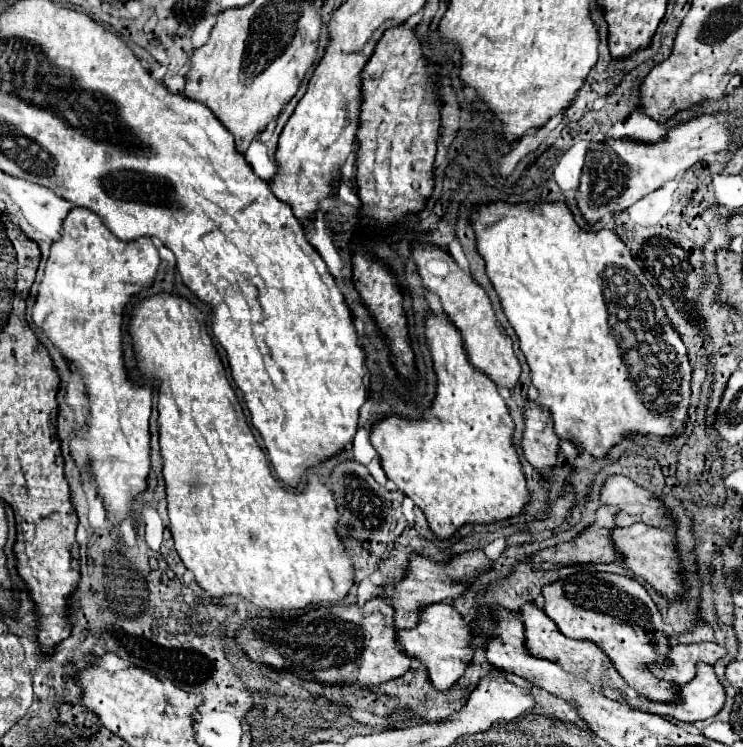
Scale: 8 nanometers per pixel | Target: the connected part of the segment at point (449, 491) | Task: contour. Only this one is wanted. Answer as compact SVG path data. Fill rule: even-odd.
M431 313L425 327L427 345L431 349L437 373L437 397L433 399L429 413L419 421L407 421L389 415L385 421L375 423L371 431L371 445L377 449L387 477L425 513L433 535L441 541L447 541L467 523L489 525L521 515L525 505L531 501L531 493L527 489L525 473L513 445L515 423L497 387L487 375L479 373L469 363L461 345L461 335L447 319Z

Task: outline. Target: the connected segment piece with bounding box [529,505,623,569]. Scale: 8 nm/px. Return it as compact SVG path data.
M603 505L599 511L597 511L597 519L591 527L587 527L575 541L571 543L561 543L557 547L551 547L551 549L543 549L539 551L537 555L531 557L529 565L531 567L537 567L537 569L555 569L555 565L577 565L577 563L621 563L623 561L623 555L621 551L615 549L613 541L611 541L611 531L617 527L615 525L615 515L617 515L617 509L609 507L609 505Z

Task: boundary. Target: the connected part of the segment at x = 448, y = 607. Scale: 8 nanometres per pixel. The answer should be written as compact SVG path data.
M437 603L423 607L419 615L419 625L415 629L401 629L397 631L397 643L409 653L409 657L419 659L429 669L429 679L435 689L449 689L455 685L467 665L473 663L473 635L477 631L459 615L459 611L451 603Z

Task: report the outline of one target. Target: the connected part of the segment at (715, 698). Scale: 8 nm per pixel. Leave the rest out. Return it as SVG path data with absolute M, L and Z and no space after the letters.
M699 663L697 675L689 683L679 687L679 695L681 701L677 703L653 703L653 701L645 701L635 693L627 693L623 695L623 699L629 705L631 703L645 705L651 713L671 715L679 721L689 721L689 723L699 719L709 719L717 715L725 705L725 689L719 683L717 675L713 673L713 667L705 663Z

